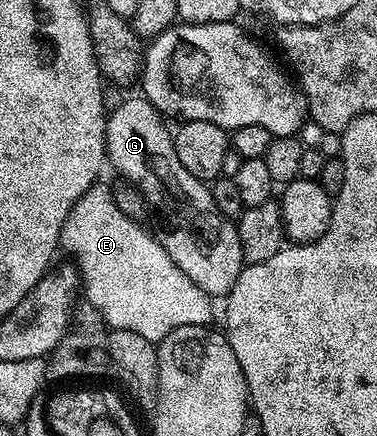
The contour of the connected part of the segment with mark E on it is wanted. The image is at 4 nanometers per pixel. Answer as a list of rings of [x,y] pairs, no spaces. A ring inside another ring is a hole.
[[[97,181],[82,193],[82,197],[78,197],[70,209],[62,225],[60,247],[63,254],[65,251],[73,259],[69,260],[74,264],[81,284],[100,295],[100,316],[109,328],[130,329],[130,333],[138,333],[138,337],[146,337],[150,342],[159,344],[161,339],[182,325],[205,326],[212,315],[213,300],[205,291],[198,289],[198,285],[194,285],[194,281],[190,281],[190,277],[186,277],[186,273],[174,265],[174,261],[170,261],[159,238],[144,229],[141,224],[122,214],[118,205],[114,205],[111,186],[107,182]]]

